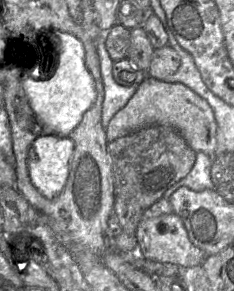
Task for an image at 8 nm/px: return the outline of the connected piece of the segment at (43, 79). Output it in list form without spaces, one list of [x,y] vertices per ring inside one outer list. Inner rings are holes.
[[[52,31],[52,35],[50,43],[57,43],[58,47],[58,67],[54,71],[39,72],[37,79],[22,72],[21,86],[30,106],[40,119],[57,135],[69,136],[94,103],[95,84],[85,65],[83,43],[74,34]]]

